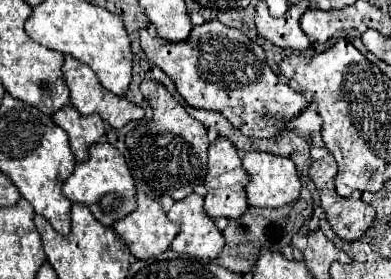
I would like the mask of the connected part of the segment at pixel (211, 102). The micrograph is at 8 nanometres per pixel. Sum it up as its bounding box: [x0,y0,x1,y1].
[139,20,301,138]

